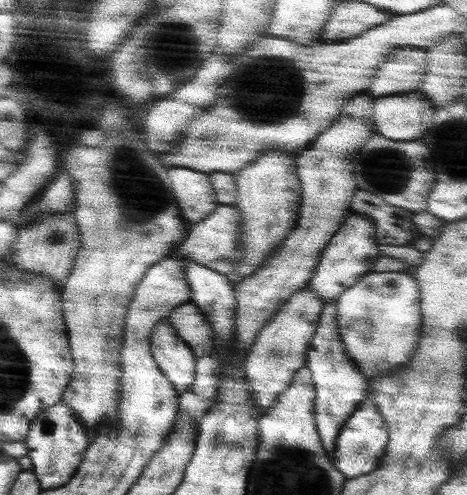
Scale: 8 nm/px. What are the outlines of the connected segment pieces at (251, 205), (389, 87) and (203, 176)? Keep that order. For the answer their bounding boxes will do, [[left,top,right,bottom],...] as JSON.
[[229,149,303,283],[366,48,426,96],[170,168,221,228]]

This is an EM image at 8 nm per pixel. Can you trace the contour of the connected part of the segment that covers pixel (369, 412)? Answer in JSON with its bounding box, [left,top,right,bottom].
[332,404,388,478]

